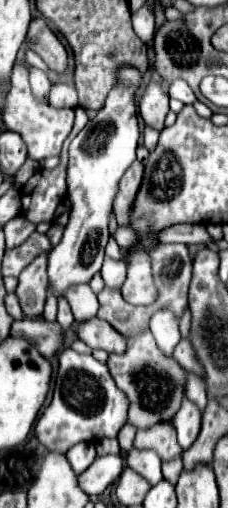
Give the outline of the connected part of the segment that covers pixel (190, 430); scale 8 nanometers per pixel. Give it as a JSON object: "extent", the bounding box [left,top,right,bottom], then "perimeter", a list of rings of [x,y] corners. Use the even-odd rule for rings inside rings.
{"extent":[173,400,201,450],"perimeter":[[[183,400],[181,410],[173,418],[173,424],[175,424],[175,430],[177,430],[177,442],[179,442],[179,446],[183,450],[187,450],[195,442],[195,438],[199,434],[201,412],[197,410],[197,406],[191,400]]]}

